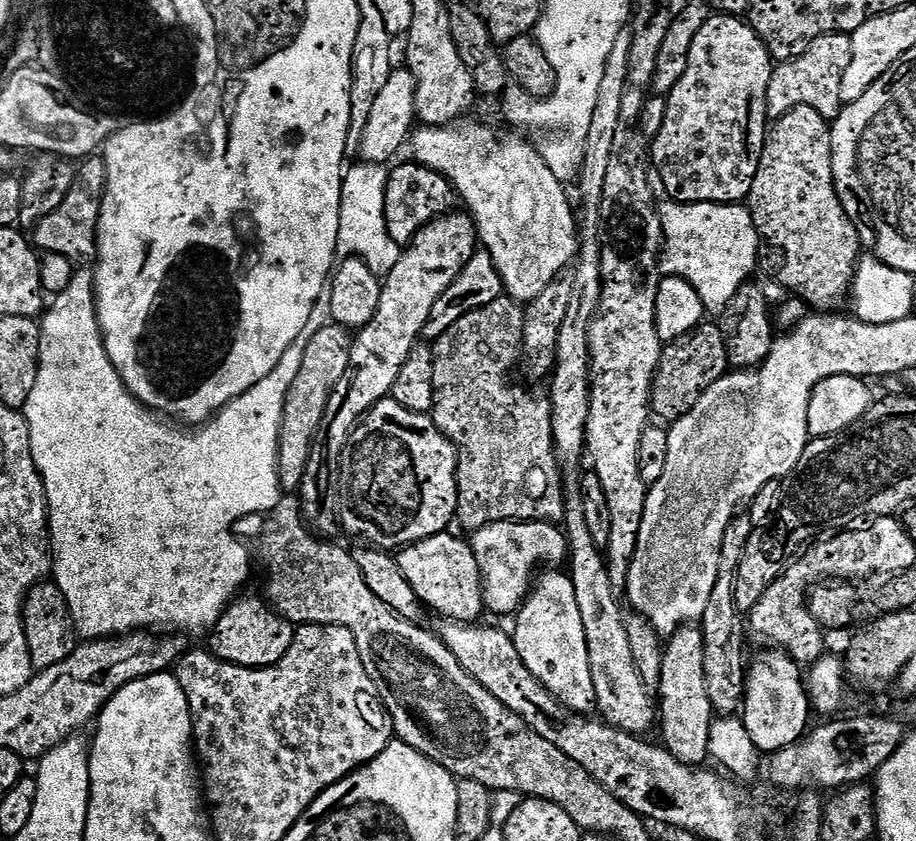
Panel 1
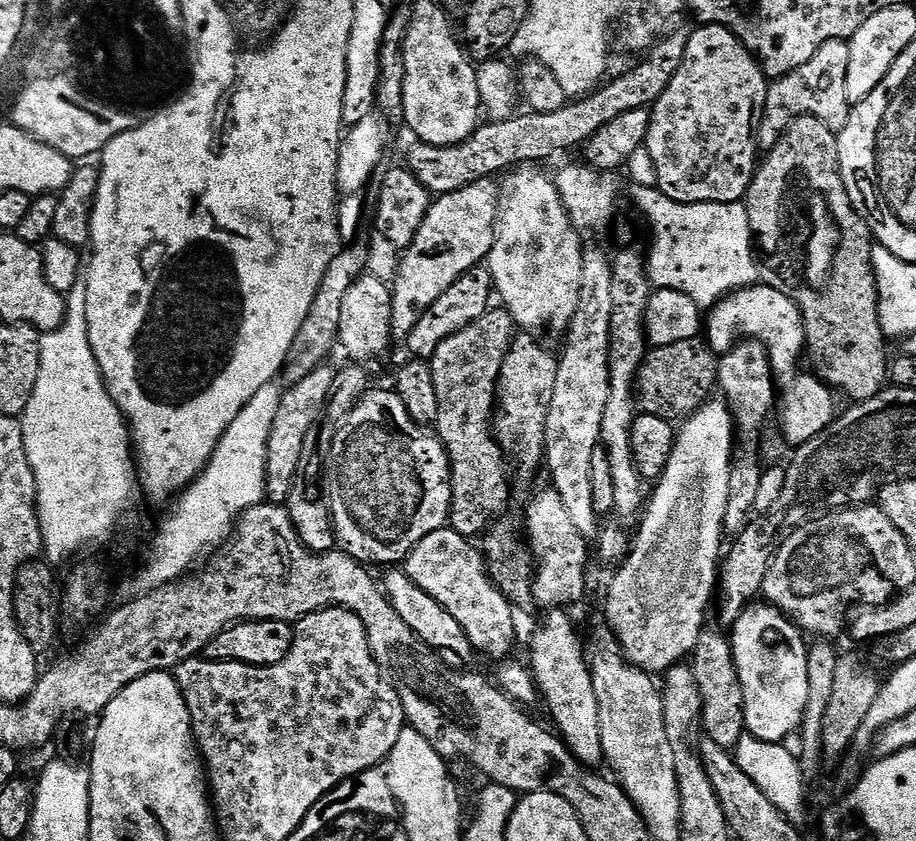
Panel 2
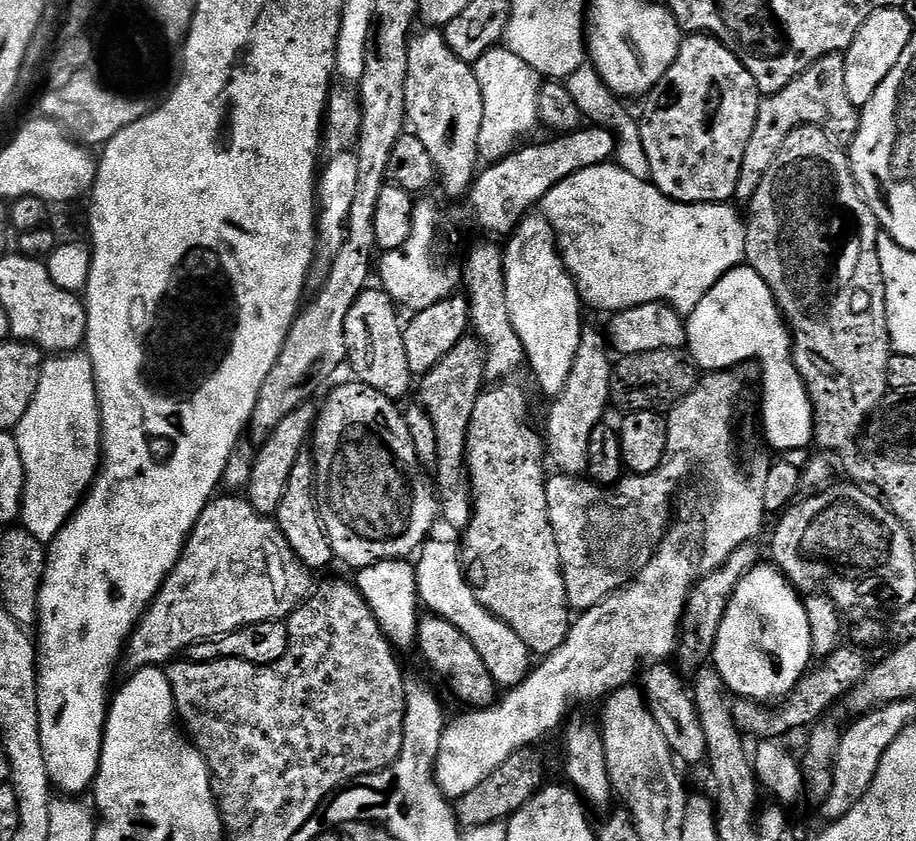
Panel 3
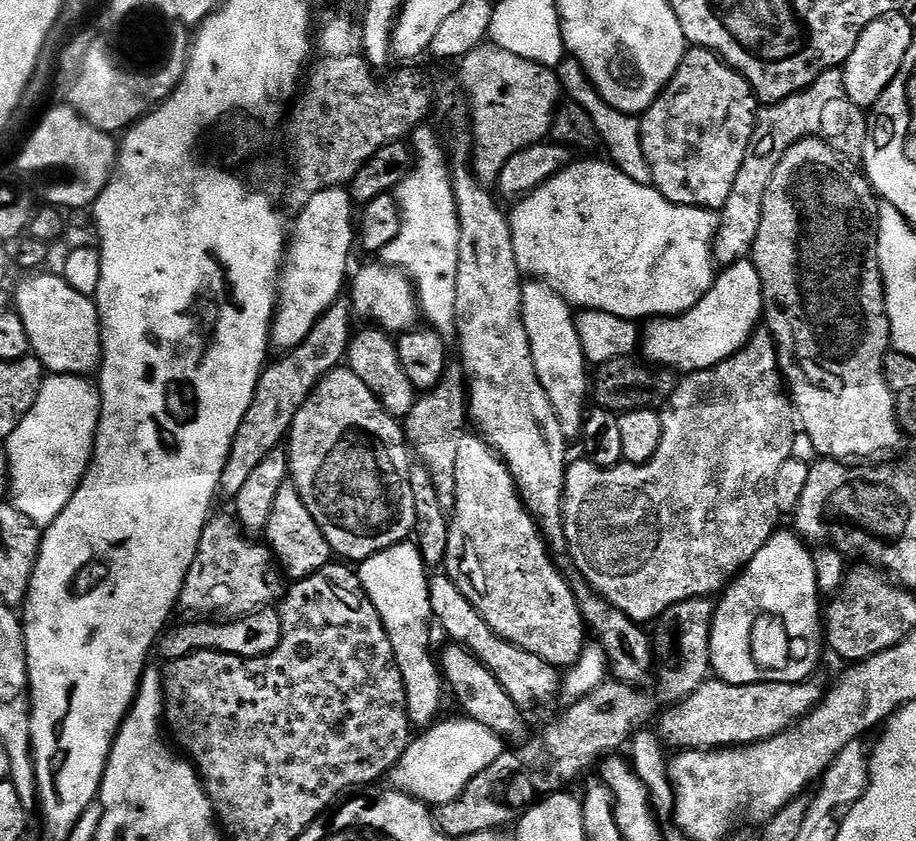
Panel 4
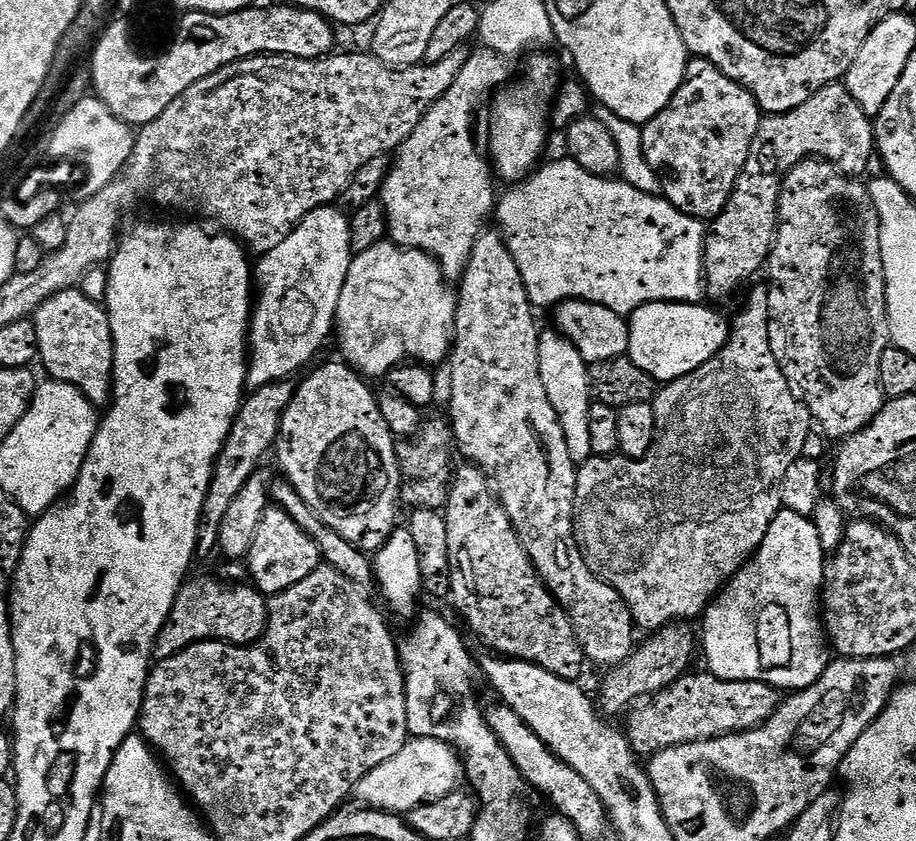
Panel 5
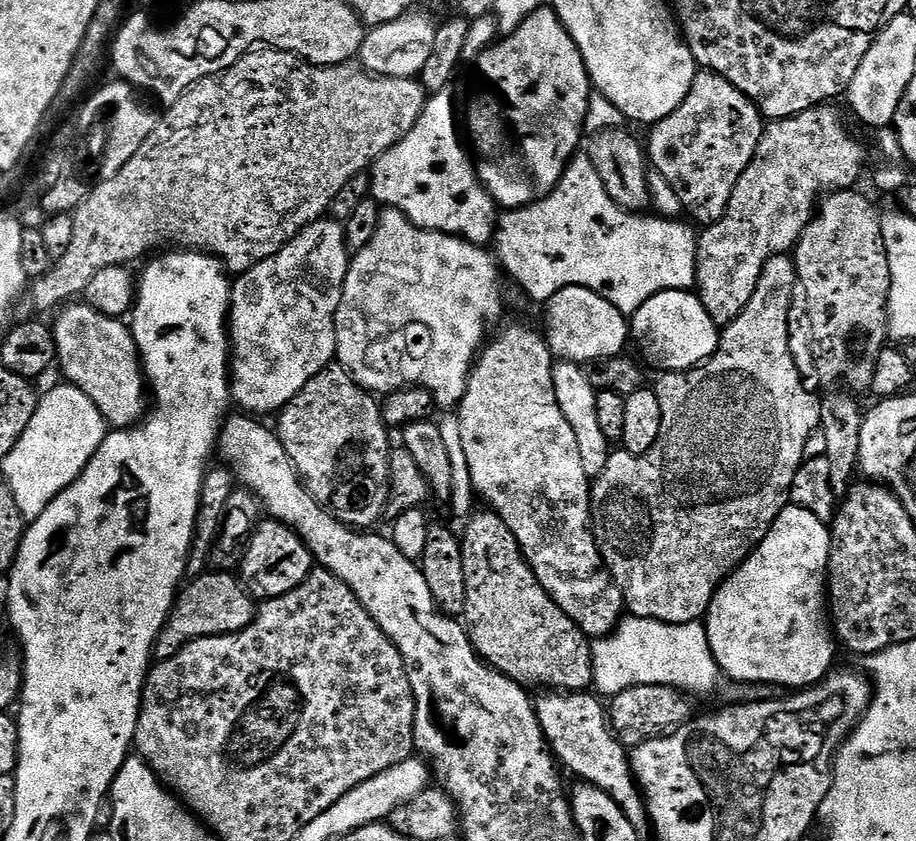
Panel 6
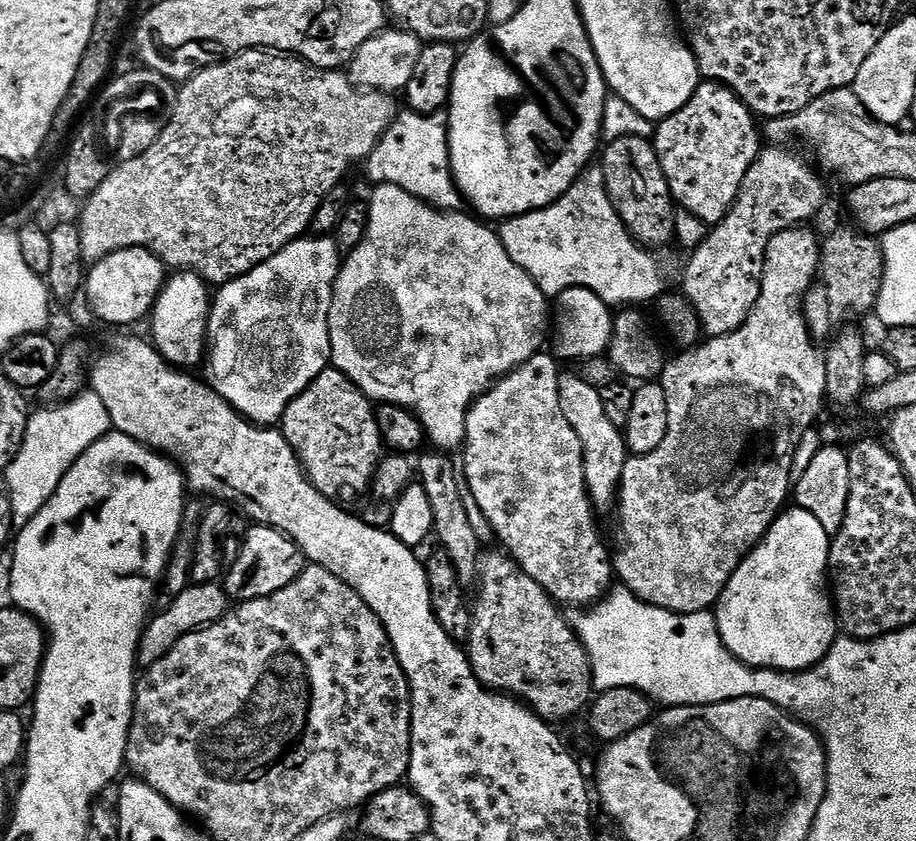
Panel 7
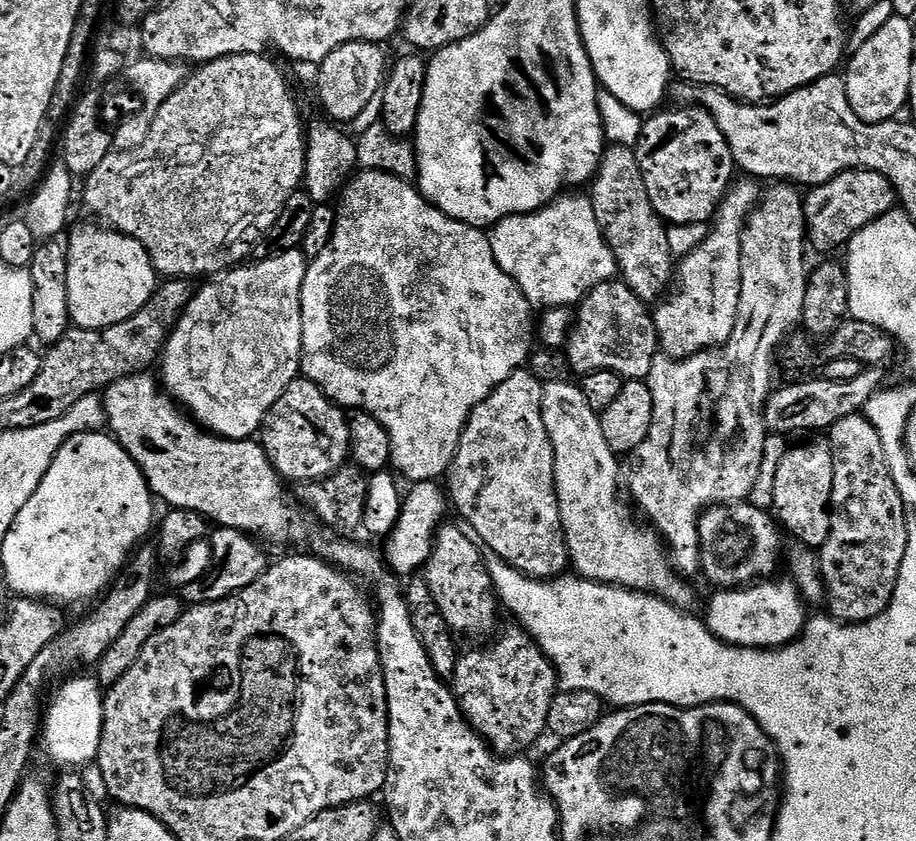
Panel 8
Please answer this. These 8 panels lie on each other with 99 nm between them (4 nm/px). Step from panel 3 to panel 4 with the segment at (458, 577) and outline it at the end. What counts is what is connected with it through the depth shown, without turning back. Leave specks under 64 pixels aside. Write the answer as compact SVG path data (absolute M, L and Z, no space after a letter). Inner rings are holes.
M436 574L428 581L430 590L430 606L437 625L448 631L448 640L455 642L474 653L483 664L498 678L502 690L514 698L514 702L521 706L527 704L540 704L548 700L552 695L557 695L562 684L562 676L551 664L547 664L542 658L522 650L518 646L508 644L478 614L478 610L465 596L456 589L456 584L447 574Z

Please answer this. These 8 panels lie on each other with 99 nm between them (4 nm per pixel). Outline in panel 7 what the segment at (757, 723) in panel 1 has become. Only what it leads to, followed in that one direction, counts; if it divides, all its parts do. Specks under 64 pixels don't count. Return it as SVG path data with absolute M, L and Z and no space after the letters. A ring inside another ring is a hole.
M795 506L781 511L759 544L744 557L726 582L714 605L716 629L730 654L750 668L772 668L776 672L805 672L828 653L838 635L838 617L830 599L826 577L830 534L822 530L818 518Z

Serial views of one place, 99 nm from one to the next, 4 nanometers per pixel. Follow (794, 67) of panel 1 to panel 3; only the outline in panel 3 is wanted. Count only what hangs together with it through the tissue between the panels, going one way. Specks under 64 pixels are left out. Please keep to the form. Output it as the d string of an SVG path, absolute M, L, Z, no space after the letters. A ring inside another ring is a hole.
M840 54L823 56L821 60L814 62L814 66L810 66L810 70L794 78L790 86L761 99L754 134L750 134L750 142L746 146L746 158L743 159L735 199L751 201L752 195L764 181L764 175L768 173L770 166L774 166L786 138L790 138L794 129L802 128L806 124L828 126L831 120L830 132L836 138L855 136L860 125L860 112L854 106L854 102L850 102L850 94L846 94L846 62Z

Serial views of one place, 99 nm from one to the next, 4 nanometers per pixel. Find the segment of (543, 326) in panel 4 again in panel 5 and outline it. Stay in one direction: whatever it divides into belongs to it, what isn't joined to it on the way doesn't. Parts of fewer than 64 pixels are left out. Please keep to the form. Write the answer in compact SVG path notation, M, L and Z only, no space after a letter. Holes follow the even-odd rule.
M557 330L541 331L540 334L540 369L542 370L542 386L546 386L546 394L550 398L550 406L560 416L562 434L566 434L566 450L570 450L576 465L585 464L593 459L590 450L590 406L594 402L592 387L588 384L589 363L582 354Z

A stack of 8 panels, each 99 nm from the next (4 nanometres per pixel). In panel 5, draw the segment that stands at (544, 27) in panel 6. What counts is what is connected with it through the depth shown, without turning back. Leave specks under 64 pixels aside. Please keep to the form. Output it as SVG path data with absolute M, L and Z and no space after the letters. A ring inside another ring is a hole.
M540 50L535 54L529 55L528 69L524 72L524 84L512 84L509 83L507 86L499 89L495 93L494 99L491 101L492 104L492 156L490 152L490 160L494 165L494 172L497 177L500 176L507 182L519 182L524 179L525 176L529 175L541 163L540 155L544 152L544 143L548 140L548 128L550 129L550 117L554 111L554 101L557 99L558 93L562 87L562 79L560 80L560 68L556 65L556 60L552 56L547 56L547 51Z

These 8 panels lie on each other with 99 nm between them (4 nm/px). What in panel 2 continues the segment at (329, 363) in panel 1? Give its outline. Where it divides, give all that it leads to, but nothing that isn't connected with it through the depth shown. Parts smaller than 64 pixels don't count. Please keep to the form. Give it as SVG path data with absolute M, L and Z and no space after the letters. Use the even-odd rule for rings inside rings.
M328 366L315 368L302 382L291 384L283 389L278 402L278 414L274 414L274 426L270 426L270 442L266 442L266 482L264 495L269 504L287 505L294 478L298 474L298 462L302 458L302 441L310 426L318 422L318 414L328 401L330 386L334 386L336 372Z

